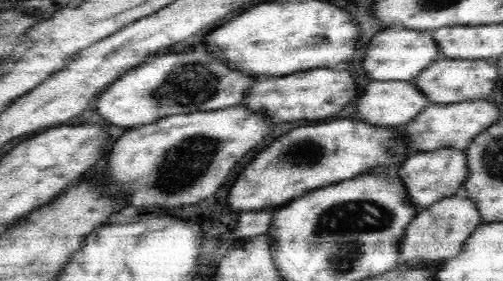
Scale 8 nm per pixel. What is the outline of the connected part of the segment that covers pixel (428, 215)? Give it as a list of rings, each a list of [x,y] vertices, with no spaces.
[[[464,193],[444,198],[430,206],[421,208],[419,214],[410,222],[400,240],[400,260],[406,264],[430,264],[450,260],[462,251],[465,240],[482,224],[476,203]]]

